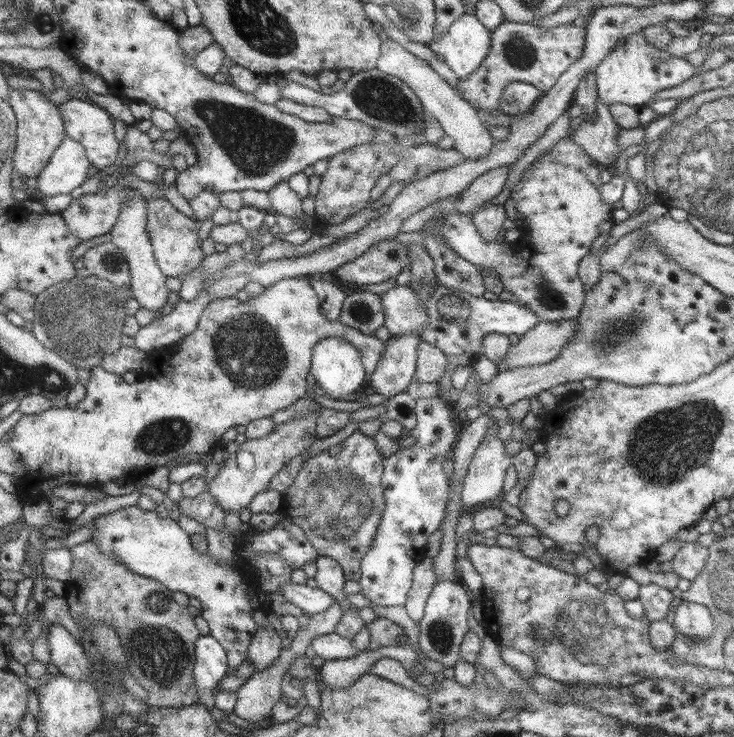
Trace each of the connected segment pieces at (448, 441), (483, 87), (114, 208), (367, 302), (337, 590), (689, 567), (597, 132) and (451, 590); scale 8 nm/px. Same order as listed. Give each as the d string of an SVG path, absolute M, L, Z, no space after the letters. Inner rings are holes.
M433 396L415 400L415 426L406 437L405 445L385 459L384 474L380 483L384 486L385 511L377 526L376 538L372 546L361 559L361 574L357 580L360 593L375 606L404 606L407 593L413 584L413 566L419 560L419 552L425 546L429 534L433 534L441 524L445 500L447 500L447 476L441 470L441 462L449 459L454 437L459 432L453 423L452 411L440 400L440 396Z
M504 21L491 32L491 50L479 69L463 81L457 80L457 94L481 112L498 109L501 91L509 82L523 82L543 93L552 89L557 80L581 57L585 44L585 28L573 24L545 29L531 24Z
M114 185L102 193L85 194L72 199L59 215L73 235L88 240L110 232L118 221L122 202L128 192Z
M355 292L344 300L337 321L353 327L361 334L373 335L384 321L379 296L369 292Z
M318 556L315 560L316 572L312 577L317 583L317 588L326 592L335 602L339 603L342 611L349 610L351 605L343 595L344 571L335 559Z
M681 542L679 550L670 560L670 571L679 578L691 582L704 568L707 558L708 548L701 548L699 544L693 542Z
M597 98L595 100L596 117L591 122L583 121L571 130L570 140L585 150L595 163L613 168L616 158L623 150L616 145L619 126L609 114L608 107Z
M448 580L435 582L424 604L423 617L419 620L418 648L430 660L439 662L450 672L451 666L460 660L460 644L467 634L467 610L469 598L461 585Z

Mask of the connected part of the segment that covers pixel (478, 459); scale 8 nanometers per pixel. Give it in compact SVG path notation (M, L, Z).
M495 421L495 423L486 428L482 441L474 450L474 455L467 467L467 473L465 473L465 479L463 479L463 485L461 485L461 493L459 493L459 496L461 496L462 510L465 513L474 513L475 511L471 510L473 506L483 504L488 500L494 500L501 494L501 484L503 484L503 474L505 474L503 470L507 466L511 466L512 456L505 456L503 444L497 438L499 427L500 425Z

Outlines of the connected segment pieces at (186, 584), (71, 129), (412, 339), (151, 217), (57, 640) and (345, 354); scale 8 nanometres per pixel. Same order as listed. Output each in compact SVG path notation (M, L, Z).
M137 506L97 516L88 524L95 527L90 542L97 544L101 555L113 555L133 574L157 579L173 592L177 590L197 598L202 616L209 626L208 634L227 652L227 673L236 670L246 659L248 642L256 632L255 624L249 618L251 608L245 598L245 592L251 591L251 580L255 580L256 576L251 572L247 574L247 564L241 564L239 554L231 563L215 563L209 554L199 555L193 549L191 538L177 522L160 518L154 511L139 510Z
M70 98L61 105L60 111L65 125L65 134L74 142L81 144L85 150L85 156L90 164L98 170L109 166L118 160L117 152L120 150L120 144L117 144L113 136L113 118L110 114L94 105L89 100L81 101L80 99Z
M415 331L384 340L384 352L369 375L369 386L386 400L406 390L416 369L417 345L420 337Z
M164 197L147 200L146 210L147 233L160 271L166 276L181 278L189 271L197 269L205 258L197 244L197 222L179 213Z
M51 624L47 628L45 640L49 647L52 671L59 672L72 679L88 679L88 660L84 650L65 628L58 624Z
M324 338L313 346L311 376L326 396L332 399L359 388L365 374L358 350L340 338Z

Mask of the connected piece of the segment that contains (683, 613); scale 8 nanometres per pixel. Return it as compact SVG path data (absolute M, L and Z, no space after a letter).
M681 602L673 610L673 627L679 634L692 639L704 639L713 630L713 620L703 605Z

